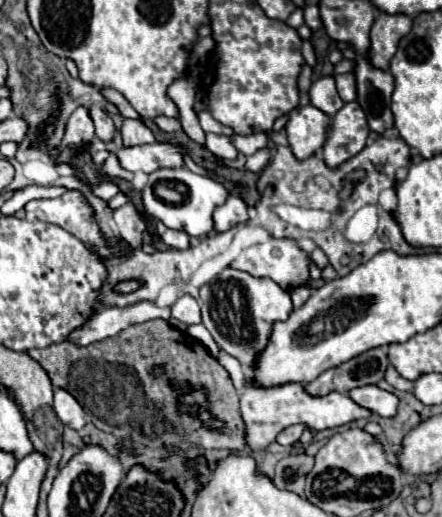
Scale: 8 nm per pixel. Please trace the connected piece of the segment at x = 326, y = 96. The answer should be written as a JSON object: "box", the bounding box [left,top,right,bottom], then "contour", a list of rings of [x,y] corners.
{"box":[309,77,345,119],"contour":[[[333,77],[317,79],[309,89],[309,99],[311,99],[311,105],[321,109],[329,119],[333,119],[333,113],[337,113],[337,109],[341,109],[341,105],[345,105],[341,101],[341,97],[337,95]]]}

